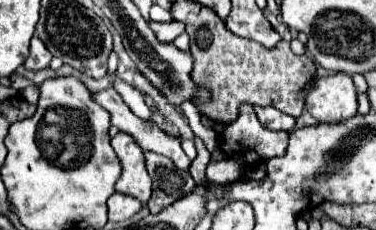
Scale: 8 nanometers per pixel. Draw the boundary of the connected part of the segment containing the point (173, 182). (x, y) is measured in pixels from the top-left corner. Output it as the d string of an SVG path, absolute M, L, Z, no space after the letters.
M148 153L146 155L146 167L148 173L154 181L152 185L152 199L148 201L150 213L160 213L164 207L172 205L180 197L188 195L194 191L194 179L190 177L188 171L180 171L174 167L174 163L158 153Z

